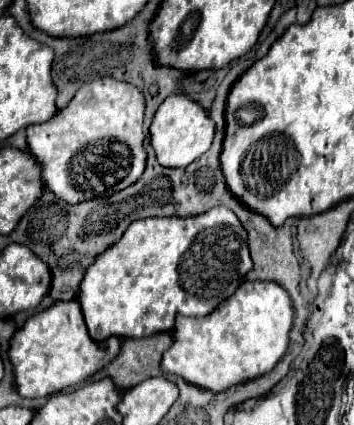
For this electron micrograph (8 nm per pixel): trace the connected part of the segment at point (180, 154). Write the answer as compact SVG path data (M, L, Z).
M185 94L169 96L153 116L151 124L151 144L157 152L157 160L169 168L183 168L199 158L203 152L211 148L215 136L215 122L211 120L209 112L195 100Z

